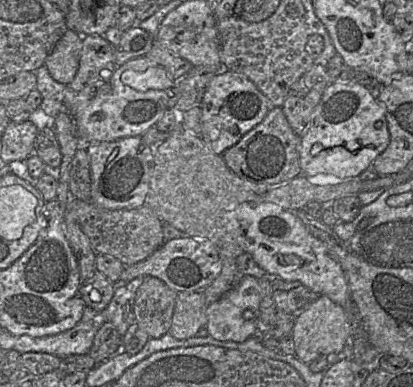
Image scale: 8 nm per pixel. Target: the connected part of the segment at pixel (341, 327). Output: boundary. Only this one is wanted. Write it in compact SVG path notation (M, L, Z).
M320 295L295 315L292 336L295 344L295 356L304 363L310 363L321 355L330 355L342 351L351 340L349 314L343 307L329 297Z

